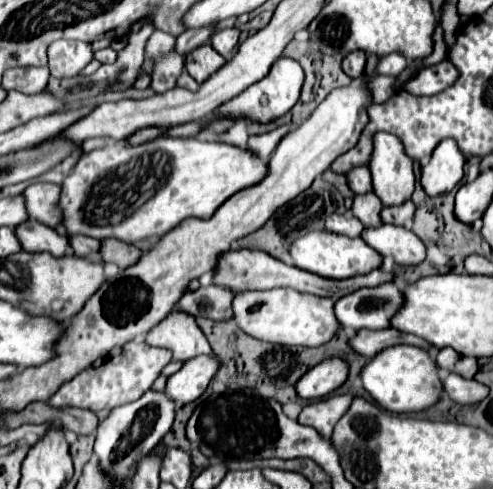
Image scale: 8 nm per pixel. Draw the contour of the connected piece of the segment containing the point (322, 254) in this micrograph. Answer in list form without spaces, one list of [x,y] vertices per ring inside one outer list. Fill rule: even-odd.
[[[311,231],[311,233],[305,233],[303,237],[299,237],[297,241],[293,241],[291,257],[293,257],[293,263],[297,267],[301,267],[303,271],[309,271],[309,273],[315,273],[321,277],[329,277],[329,279],[365,275],[365,273],[381,267],[381,261],[383,261],[383,257],[377,251],[373,251],[373,247],[369,247],[361,237],[349,239],[345,235],[335,235],[335,233],[327,233],[327,231]]]

